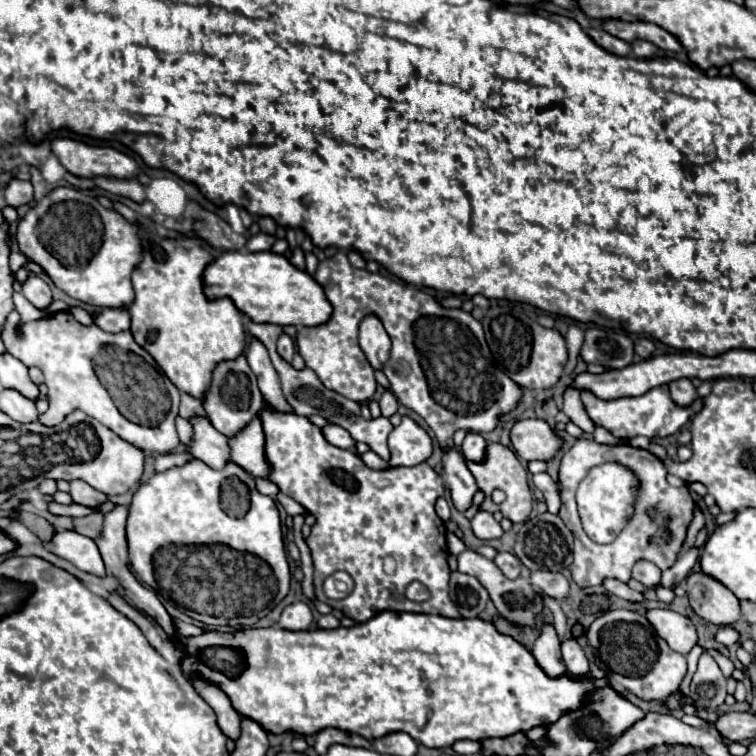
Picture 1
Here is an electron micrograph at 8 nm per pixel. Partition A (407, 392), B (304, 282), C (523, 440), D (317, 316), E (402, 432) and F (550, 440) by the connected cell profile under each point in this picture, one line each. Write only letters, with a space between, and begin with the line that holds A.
A
B D
C F
E

